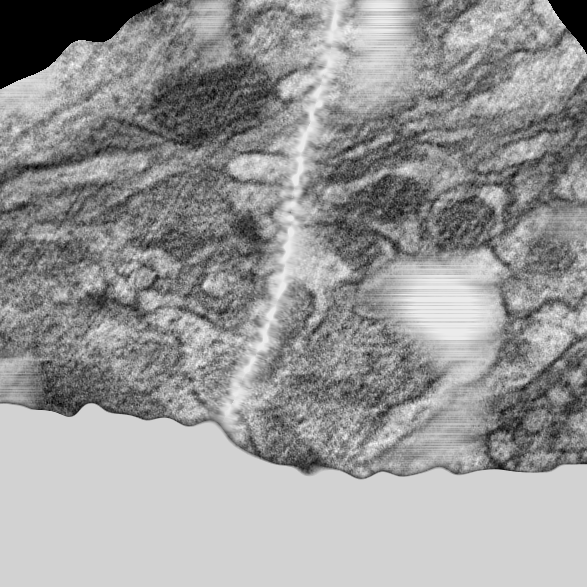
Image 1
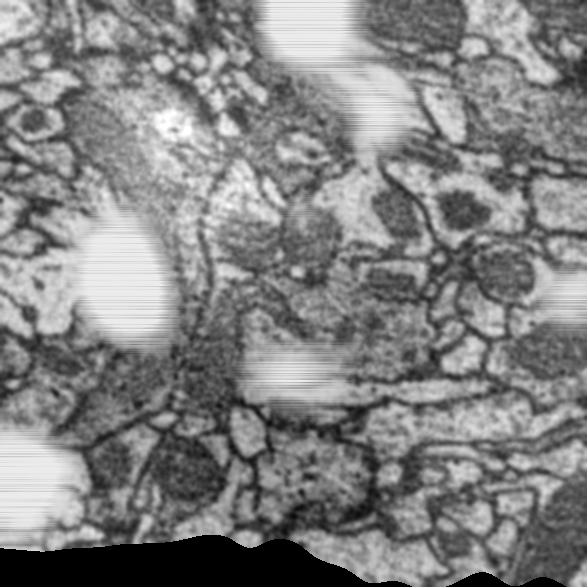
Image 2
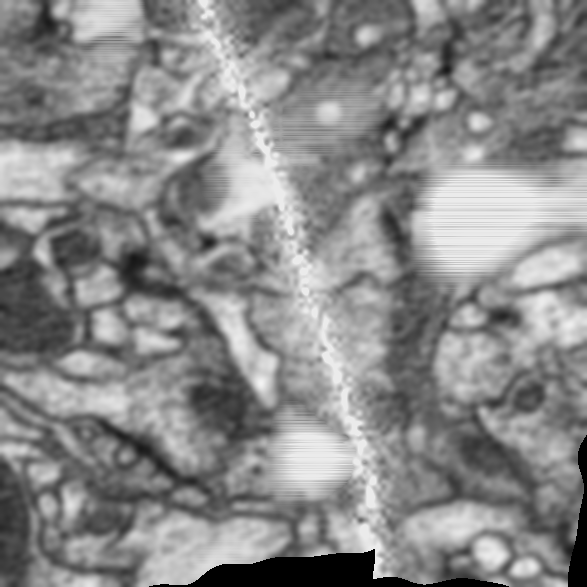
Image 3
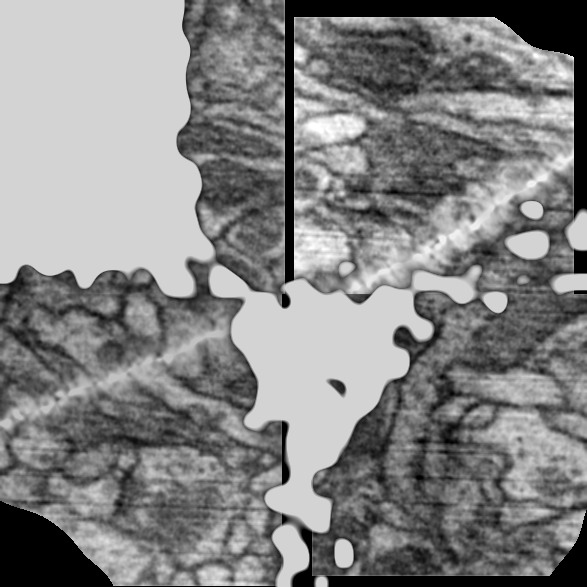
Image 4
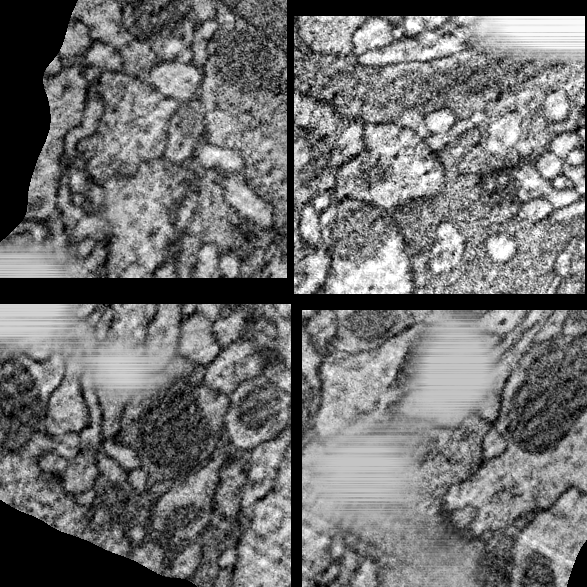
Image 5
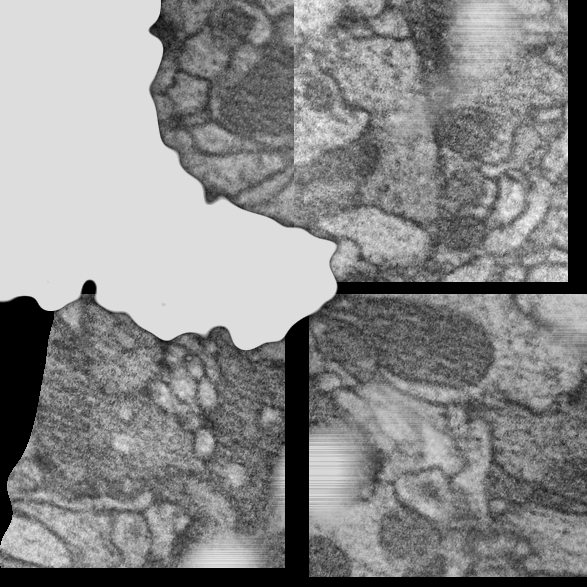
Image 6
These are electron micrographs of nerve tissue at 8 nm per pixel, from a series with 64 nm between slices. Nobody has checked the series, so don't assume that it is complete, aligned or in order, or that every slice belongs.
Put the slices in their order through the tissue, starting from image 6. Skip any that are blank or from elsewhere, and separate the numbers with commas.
6, 3, 5, 2, 1, 4

